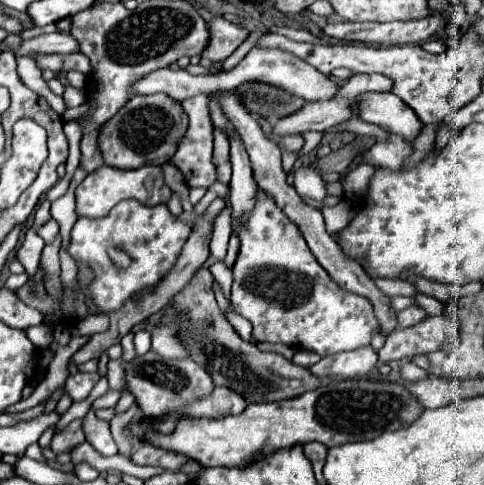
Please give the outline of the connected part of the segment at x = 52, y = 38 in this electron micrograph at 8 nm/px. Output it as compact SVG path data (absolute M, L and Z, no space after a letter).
M53 32L53 34L43 34L43 36L37 36L37 38L31 38L31 40L23 40L21 48L15 54L21 54L21 56L31 56L33 52L69 54L69 52L75 52L75 50L79 50L79 42L71 34Z

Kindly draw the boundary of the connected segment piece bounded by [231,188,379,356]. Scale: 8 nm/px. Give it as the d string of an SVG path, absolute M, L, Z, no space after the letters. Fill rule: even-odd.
M259 188L255 208L239 220L231 220L231 232L239 238L239 254L233 266L231 302L253 324L255 342L281 342L313 350L321 356L367 346L379 324L371 304L357 294L339 288L315 260L303 234L283 210Z

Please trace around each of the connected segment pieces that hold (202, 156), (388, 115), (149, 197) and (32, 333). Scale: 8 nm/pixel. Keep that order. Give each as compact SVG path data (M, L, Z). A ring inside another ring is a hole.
M193 96L191 100L183 100L181 106L189 116L189 128L187 128L185 138L179 142L179 150L175 152L171 162L183 172L185 182L191 188L195 188L195 186L209 188L217 180L217 176L215 176L215 166L211 162L211 154L213 154L213 122L211 122L209 108L207 108L207 96Z
M367 92L367 96L361 96L359 104L355 104L355 112L361 120L401 134L407 140L417 138L423 128L415 112L393 92Z
M146 164L135 170L121 170L121 168L111 168L103 166L95 170L93 174L87 174L85 180L77 186L75 196L77 196L77 214L79 216L91 216L91 218L101 218L111 212L115 204L127 198L135 198L137 202L145 206L155 206L166 204L172 195L172 191L165 185L160 166ZM159 188L161 188L161 198L159 198Z
M39 324L39 326L31 326L25 330L27 338L39 348L39 350L47 350L51 340L53 340L53 328L47 324Z

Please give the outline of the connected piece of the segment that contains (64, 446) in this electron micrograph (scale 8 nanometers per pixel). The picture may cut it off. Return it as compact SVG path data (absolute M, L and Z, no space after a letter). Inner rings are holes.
M73 420L67 428L63 428L61 432L57 432L53 436L51 448L53 452L69 452L71 448L79 446L85 442L85 434L83 434L83 420Z

